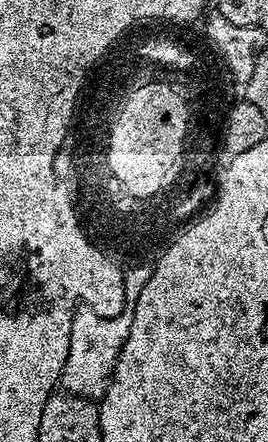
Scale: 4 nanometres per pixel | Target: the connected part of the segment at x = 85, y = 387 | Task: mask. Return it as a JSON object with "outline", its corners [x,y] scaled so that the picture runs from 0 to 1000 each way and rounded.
{"outline":[[[287,699],[269,710],[261,799],[224,846],[224,876],[250,891],[291,903],[332,907],[384,903],[403,867],[418,860],[433,805],[448,801],[455,781],[485,753],[489,733],[489,713],[448,713],[448,722],[429,715],[384,722],[336,699]]]}

